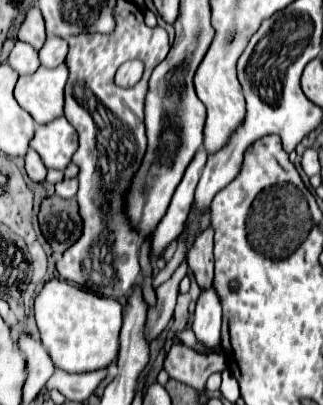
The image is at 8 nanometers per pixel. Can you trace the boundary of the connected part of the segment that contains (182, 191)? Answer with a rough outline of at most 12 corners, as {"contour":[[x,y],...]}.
{"contour":[[200,148],[160,220],[152,252],[162,252],[182,232],[206,164]]}

